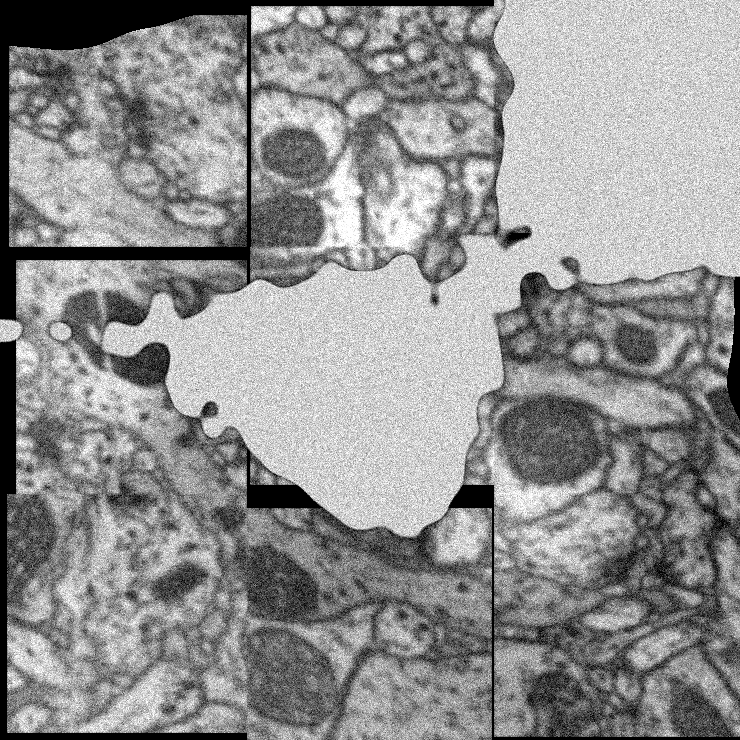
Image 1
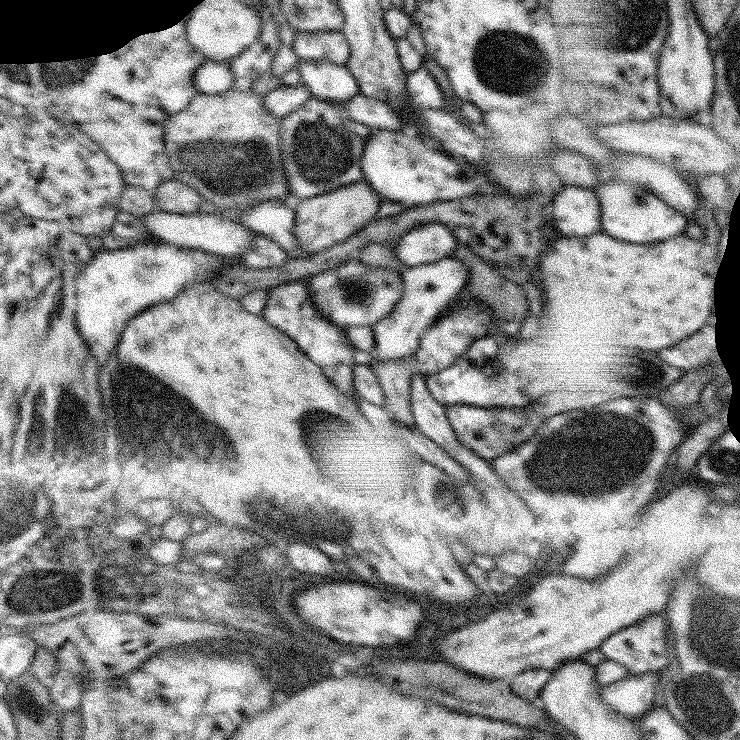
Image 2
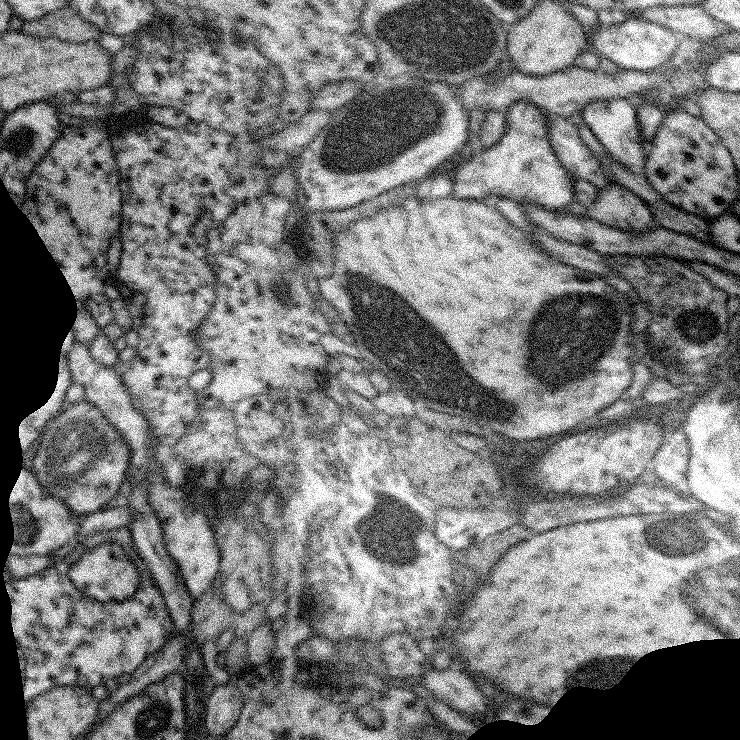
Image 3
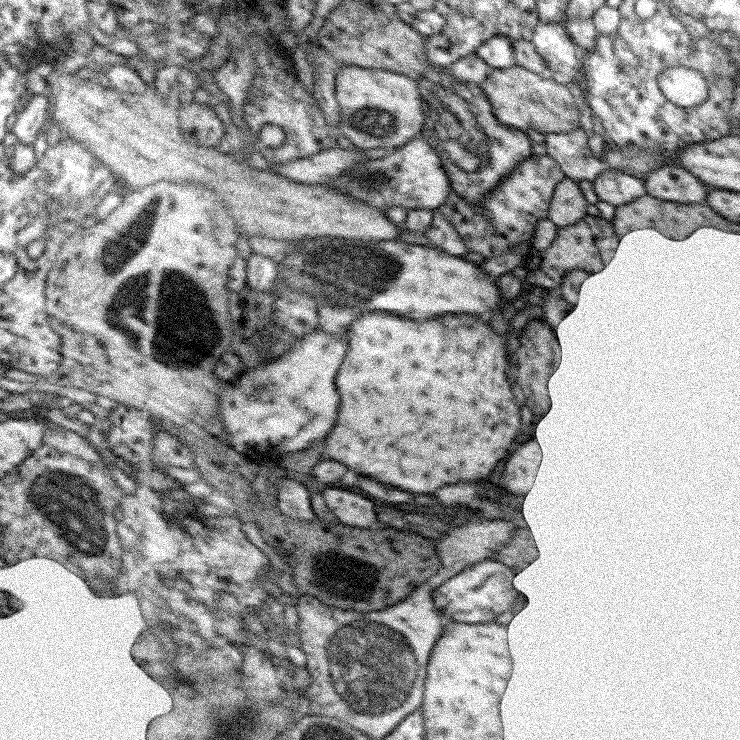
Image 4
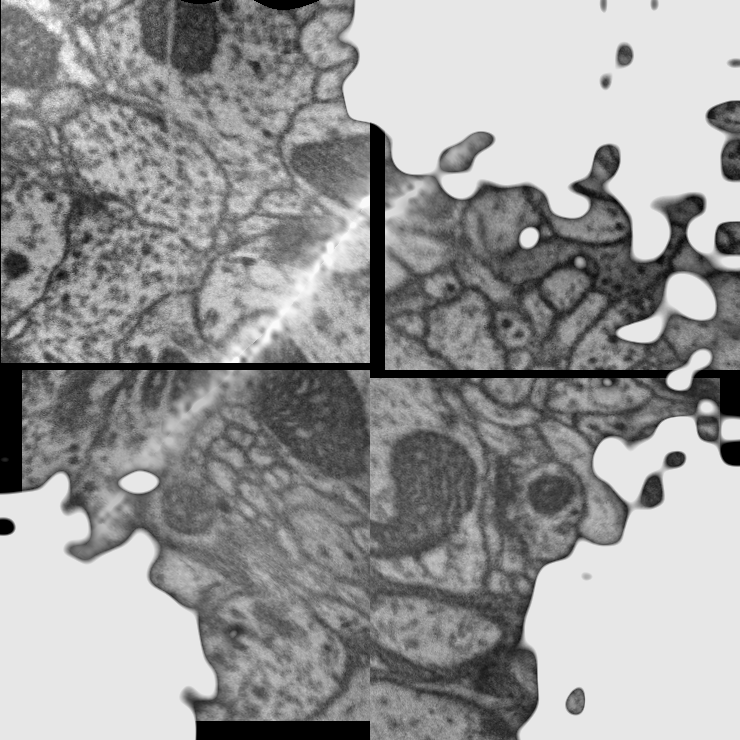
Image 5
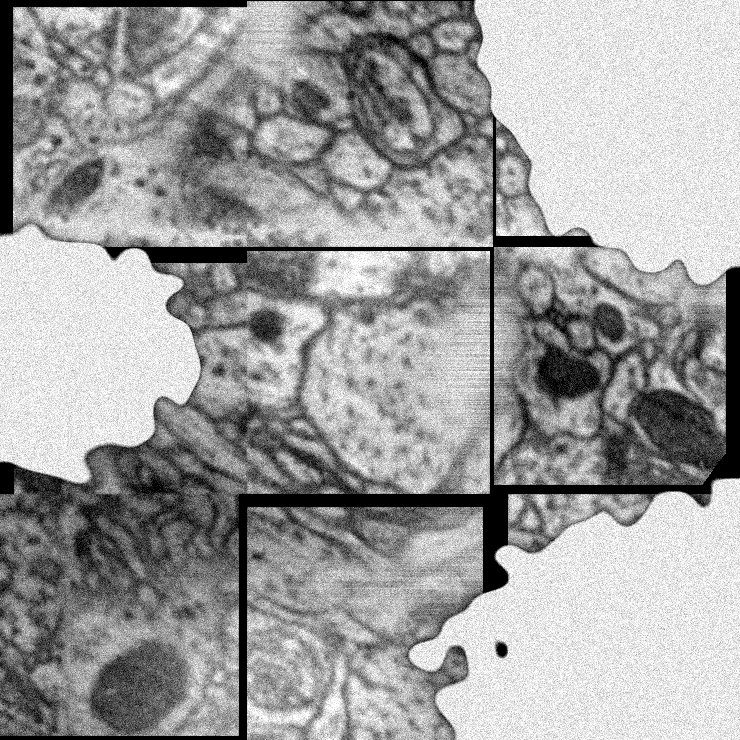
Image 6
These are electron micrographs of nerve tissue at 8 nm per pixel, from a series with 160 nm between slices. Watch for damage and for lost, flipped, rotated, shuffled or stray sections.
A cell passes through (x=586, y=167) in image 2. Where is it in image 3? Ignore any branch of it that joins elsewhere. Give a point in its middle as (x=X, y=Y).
(x=694, y=20)

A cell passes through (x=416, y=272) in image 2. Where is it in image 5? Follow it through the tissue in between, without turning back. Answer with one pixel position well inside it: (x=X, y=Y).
(x=568, y=329)

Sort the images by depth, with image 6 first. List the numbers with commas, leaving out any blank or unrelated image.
6, 4, 1, 3, 5, 2

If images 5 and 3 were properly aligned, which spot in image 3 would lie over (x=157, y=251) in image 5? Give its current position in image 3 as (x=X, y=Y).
(x=224, y=163)

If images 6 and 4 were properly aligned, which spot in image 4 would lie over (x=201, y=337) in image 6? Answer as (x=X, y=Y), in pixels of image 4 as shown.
(x=233, y=369)

